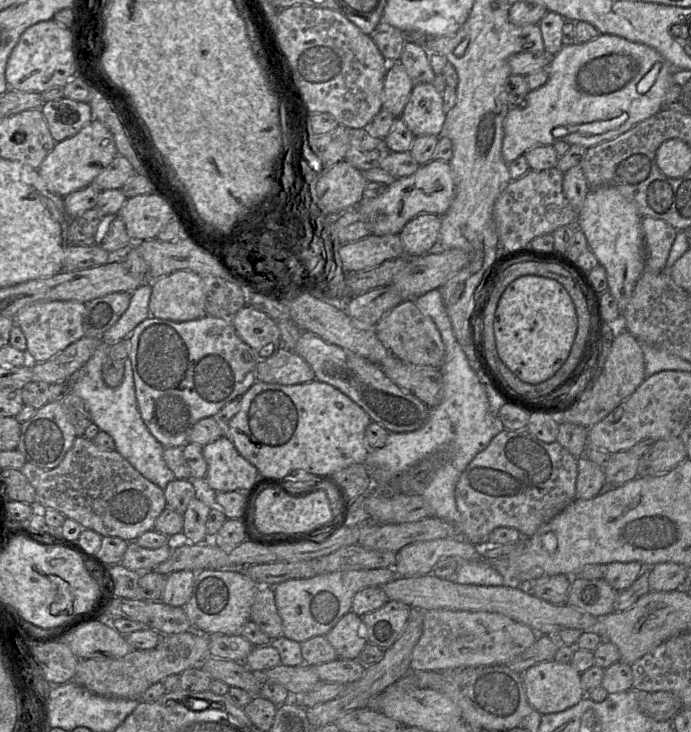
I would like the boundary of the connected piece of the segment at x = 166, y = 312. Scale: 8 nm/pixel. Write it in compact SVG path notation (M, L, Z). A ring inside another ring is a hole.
M179 270L154 280L149 300L150 317L183 322L206 315L206 296L200 275Z

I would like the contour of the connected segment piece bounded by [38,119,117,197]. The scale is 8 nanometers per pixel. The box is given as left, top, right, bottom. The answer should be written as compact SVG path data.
M93 119L76 135L56 143L42 161L38 172L49 191L65 197L92 184L116 156L117 148L112 133L102 122Z

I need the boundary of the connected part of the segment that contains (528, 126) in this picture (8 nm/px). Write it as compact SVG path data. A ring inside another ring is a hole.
M600 33L596 38L572 45L563 45L551 56L548 65L549 79L526 96L515 96L520 106L512 106L504 120L502 155L511 163L528 150L565 141L586 148L611 140L655 115L664 107L673 66L654 48L618 35Z

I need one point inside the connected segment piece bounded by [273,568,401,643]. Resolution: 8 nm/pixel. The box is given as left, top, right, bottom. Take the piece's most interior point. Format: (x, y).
(308, 607)

